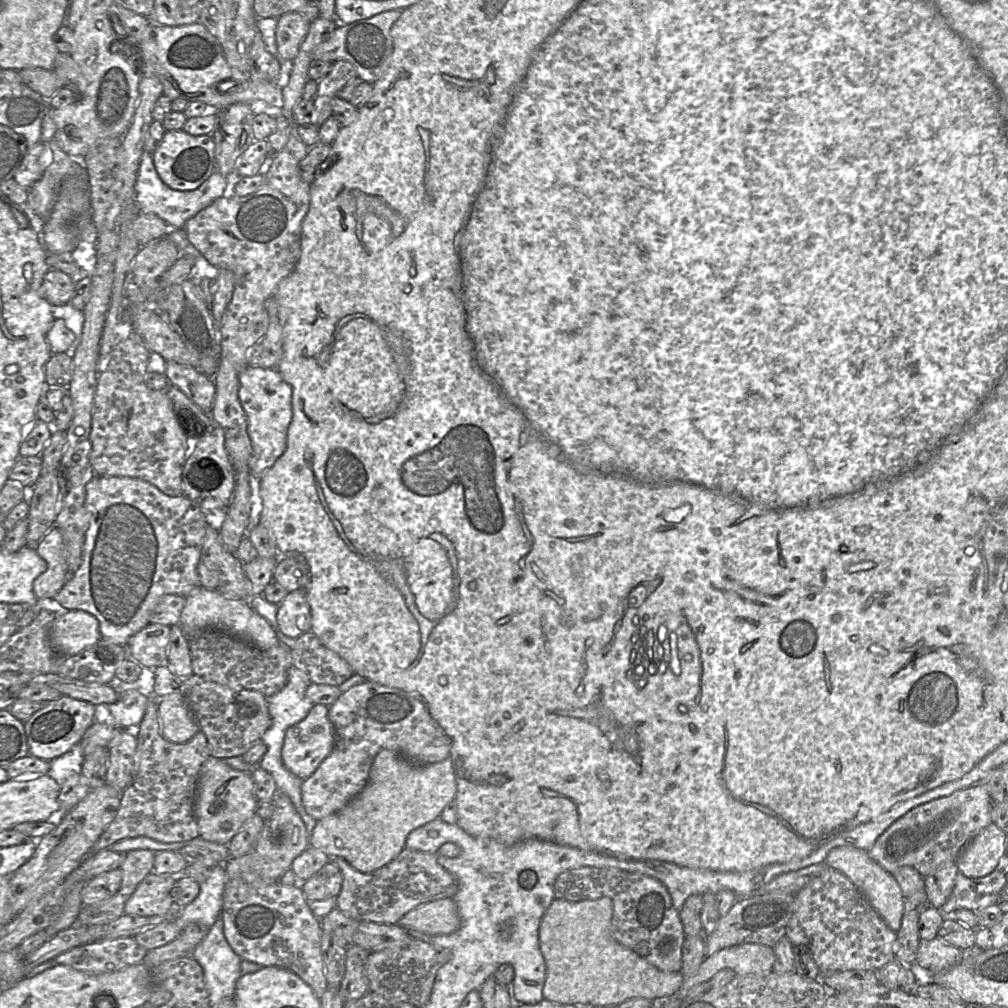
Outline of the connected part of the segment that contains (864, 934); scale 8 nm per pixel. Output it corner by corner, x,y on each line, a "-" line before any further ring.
829,866
795,894
786,936
793,946
810,952
820,977
846,970
876,972
896,957
897,933
888,927
847,876

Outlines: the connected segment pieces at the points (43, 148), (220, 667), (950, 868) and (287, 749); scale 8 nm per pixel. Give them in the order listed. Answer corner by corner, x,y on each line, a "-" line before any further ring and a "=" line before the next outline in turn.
39,141
28,148
13,179
23,188
29,189
42,178
51,161
50,146
=
215,629
201,630
187,637
193,673
204,680
233,690
256,690
265,697
279,692
287,683
288,670
292,667
292,656
290,649
282,643
269,649
259,649
246,641
=
949,863
925,877
925,890
929,906
936,909
942,907
954,889
957,873
956,863
=
314,704
303,720
291,725
285,732
281,750
282,762
291,773
303,780
313,774
333,750
335,732
328,717
328,709
327,705

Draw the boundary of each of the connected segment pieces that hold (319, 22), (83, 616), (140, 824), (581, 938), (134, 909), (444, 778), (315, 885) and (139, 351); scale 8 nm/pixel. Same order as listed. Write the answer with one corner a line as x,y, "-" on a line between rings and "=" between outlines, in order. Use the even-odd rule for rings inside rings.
323,17
311,22
300,45
288,84
282,88
279,113
289,122
289,137
284,148
272,157
264,175
264,183
256,192
237,197
225,195
190,218
182,228
191,244
213,266
233,272
235,286
232,298
219,325
221,356
213,377
216,396
211,415
225,434
225,448
238,471
251,471
253,449
248,434
247,415
239,399
239,374
248,366
249,351
263,338
268,327
265,301
273,297
279,283
296,267
301,254
302,222
310,206
310,184
303,180
300,162
309,148
298,134
292,120
293,110
302,99
308,82
308,71
315,49
325,42
338,26
338,21
=
82,610
60,611
50,629
50,642
63,657
78,654
100,639
98,620
=
152,696
143,719
136,728
138,742
130,784
122,792
115,818
99,837
91,853
107,849
126,838
146,836
163,843
175,843
199,836
193,804
201,766
210,756
207,739
199,730
184,743
166,740
160,732
157,704
158,699
=
606,896
577,902
553,899
539,927
539,947
546,964
545,1000
612,1007
636,997
650,1000
670,997
681,990
684,980
681,971
664,972
613,938
612,916
613,903
=
151,872
137,886
127,900
124,914
131,916
155,916
170,914
176,908
171,897
175,877
=
381,749
372,762
365,787
342,809
316,822
309,835
309,846
343,858
360,872
372,872
404,849
411,831
438,818
456,792
450,756
437,763
415,765
395,751
=
329,861
302,886
307,901
319,901
336,897
342,886
343,876
338,865
=
133,331
114,347
107,366
98,374
92,408
90,463
95,475
138,478
176,497
183,494
182,472
192,442
177,418
167,390
153,390
146,384
150,355
150,350

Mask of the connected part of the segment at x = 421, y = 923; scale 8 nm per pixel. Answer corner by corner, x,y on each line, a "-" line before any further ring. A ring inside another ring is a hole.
440,898
411,909
397,924
404,929
417,930
428,935
440,935
457,931
461,921
453,898

